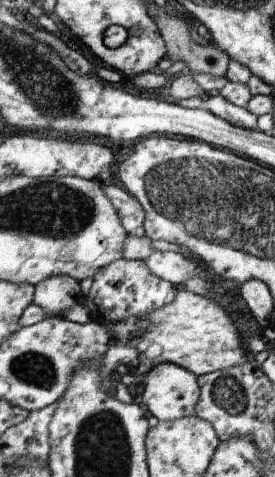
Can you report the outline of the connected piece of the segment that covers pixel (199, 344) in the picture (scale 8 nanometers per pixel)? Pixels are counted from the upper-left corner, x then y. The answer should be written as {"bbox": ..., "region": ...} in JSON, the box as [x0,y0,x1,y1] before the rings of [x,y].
{"bbox":[136,290,245,378],"region":[[[177,290],[163,308],[154,310],[145,317],[153,324],[153,330],[147,330],[141,336],[139,346],[136,346],[142,358],[137,367],[139,377],[151,372],[163,362],[173,362],[184,367],[197,378],[216,370],[245,364],[245,354],[241,350],[239,338],[235,336],[231,320],[211,299],[191,291]]]}

